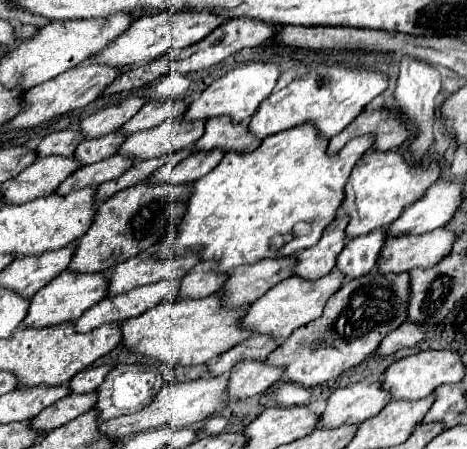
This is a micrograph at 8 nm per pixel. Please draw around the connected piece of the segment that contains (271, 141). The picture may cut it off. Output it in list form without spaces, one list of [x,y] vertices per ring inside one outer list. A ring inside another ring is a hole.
[[[305,122],[295,128],[289,128],[281,134],[273,134],[261,142],[261,146],[253,152],[227,152],[223,160],[203,178],[193,182],[193,196],[189,198],[189,208],[185,218],[179,224],[179,232],[175,238],[167,236],[155,256],[173,258],[185,252],[191,252],[197,246],[203,246],[201,260],[219,262],[219,272],[231,272],[237,266],[255,264],[263,258],[277,256],[293,256],[305,248],[311,248],[319,242],[323,230],[335,220],[337,208],[345,196],[347,178],[355,166],[355,162],[371,148],[373,136],[359,136],[349,140],[339,152],[329,154],[329,140],[321,136],[315,124]]]

